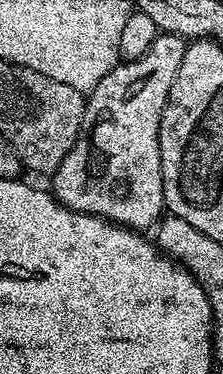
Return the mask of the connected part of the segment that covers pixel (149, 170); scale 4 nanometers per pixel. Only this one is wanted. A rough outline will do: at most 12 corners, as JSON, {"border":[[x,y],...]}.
{"border":[[159,34],[85,97],[52,174],[65,208],[135,230],[166,203],[160,118],[187,41]]}

